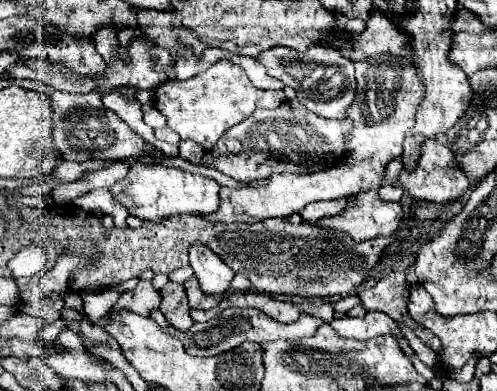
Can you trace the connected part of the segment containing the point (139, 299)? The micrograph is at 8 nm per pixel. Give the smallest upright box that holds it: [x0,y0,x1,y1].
[114,280,162,316]

